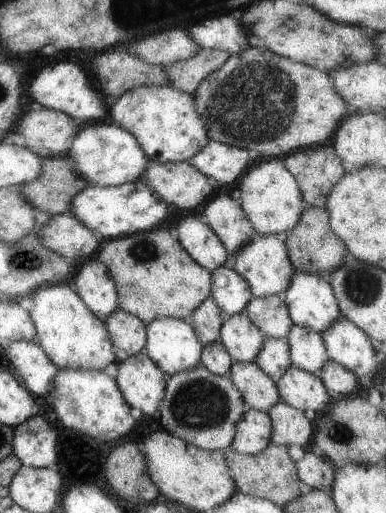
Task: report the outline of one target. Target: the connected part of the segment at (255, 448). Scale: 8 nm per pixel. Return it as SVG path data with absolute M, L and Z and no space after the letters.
M251 409L243 414L236 426L236 433L227 448L239 454L259 454L269 446L272 422L266 412Z

